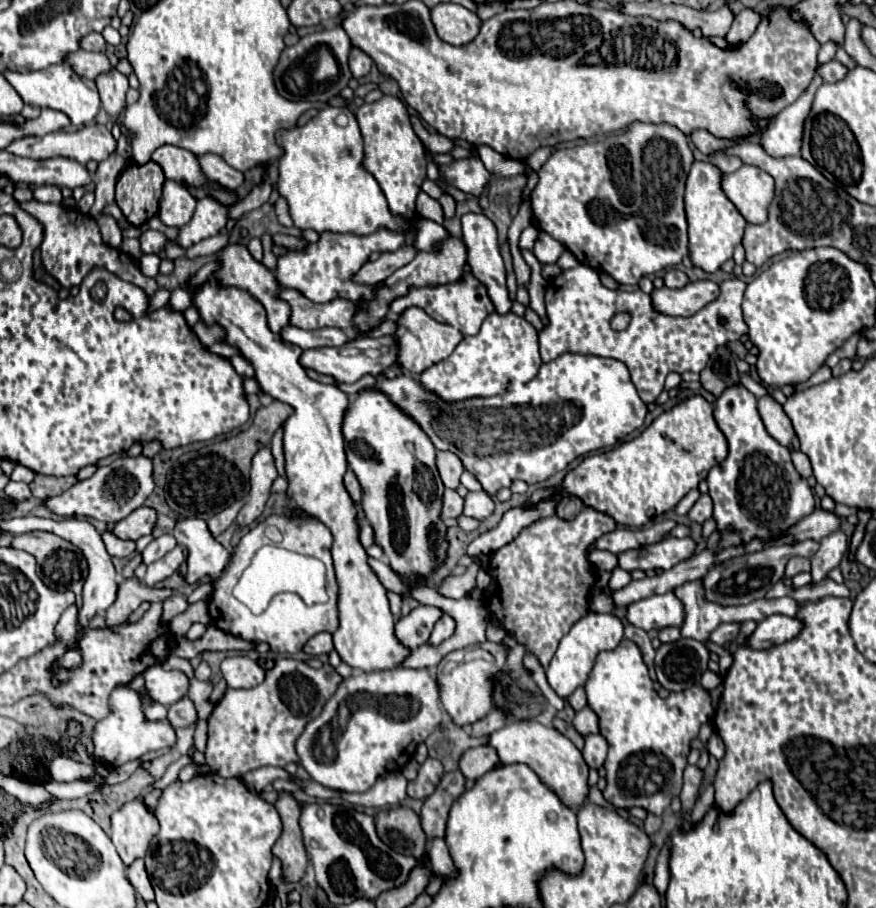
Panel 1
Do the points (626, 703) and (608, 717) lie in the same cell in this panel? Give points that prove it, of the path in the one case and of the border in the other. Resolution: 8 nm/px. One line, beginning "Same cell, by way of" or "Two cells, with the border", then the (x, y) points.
Same cell, by way of (616, 707)

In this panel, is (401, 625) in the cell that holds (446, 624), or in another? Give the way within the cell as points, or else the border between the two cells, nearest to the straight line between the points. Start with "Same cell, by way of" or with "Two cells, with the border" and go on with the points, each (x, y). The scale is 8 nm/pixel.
Two cells, with the border (427, 644), (427, 641), (429, 640), (431, 633), (433, 632), (433, 627), (435, 626), (435, 623), (437, 623), (437, 621), (444, 614)

